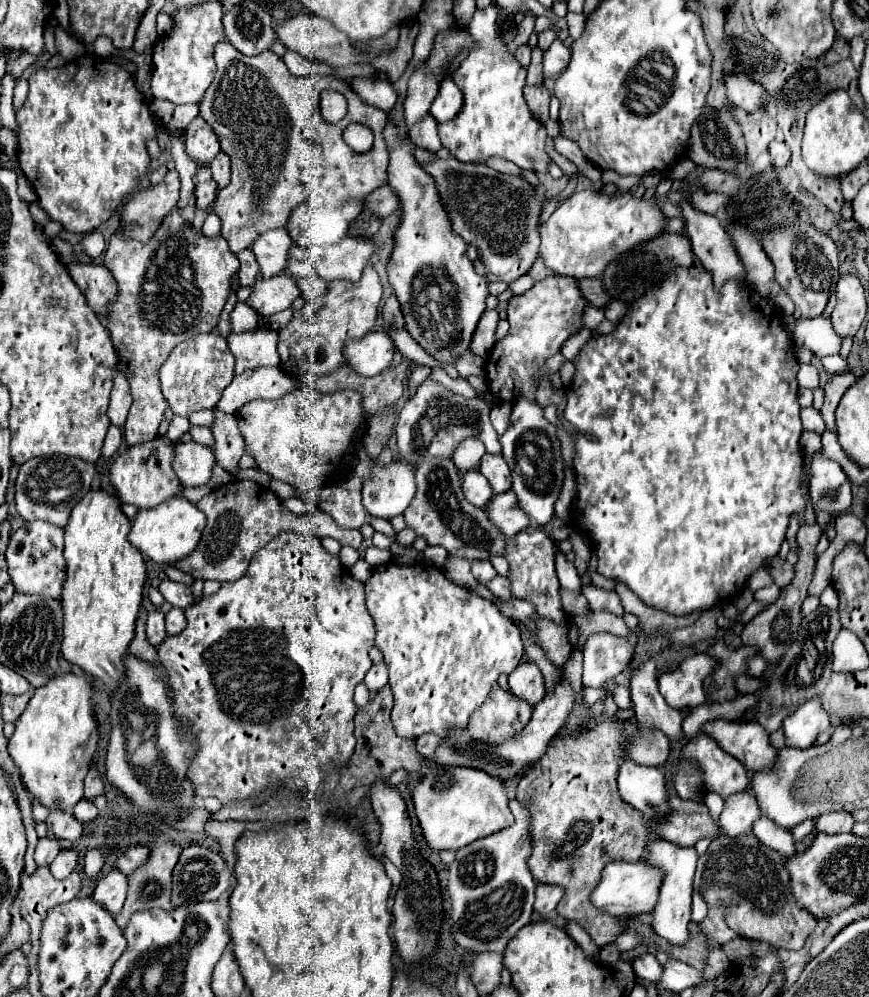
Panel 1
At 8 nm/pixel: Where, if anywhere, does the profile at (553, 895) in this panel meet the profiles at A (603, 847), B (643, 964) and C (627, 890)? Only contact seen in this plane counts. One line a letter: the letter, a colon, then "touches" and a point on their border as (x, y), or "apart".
A: touches (561, 897)
B: apart
C: apart

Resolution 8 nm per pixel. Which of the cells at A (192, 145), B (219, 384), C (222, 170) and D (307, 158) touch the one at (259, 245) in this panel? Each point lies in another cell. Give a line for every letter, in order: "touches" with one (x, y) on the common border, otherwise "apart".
A: apart
B: apart
C: apart
D: touches (265, 232)

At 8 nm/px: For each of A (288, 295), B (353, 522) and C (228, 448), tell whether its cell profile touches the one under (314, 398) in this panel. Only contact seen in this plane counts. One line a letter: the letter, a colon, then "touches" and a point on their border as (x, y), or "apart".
A: apart
B: touches (327, 486)
C: touches (241, 433)

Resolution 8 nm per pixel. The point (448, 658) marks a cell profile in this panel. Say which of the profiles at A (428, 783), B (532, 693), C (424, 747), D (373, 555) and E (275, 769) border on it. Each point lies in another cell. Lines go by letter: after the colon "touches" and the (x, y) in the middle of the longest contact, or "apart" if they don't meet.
A: apart
B: touches (515, 667)
C: touches (429, 733)
D: touches (382, 564)
E: touches (370, 614)

